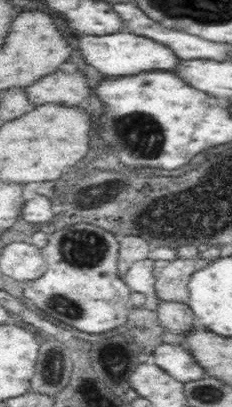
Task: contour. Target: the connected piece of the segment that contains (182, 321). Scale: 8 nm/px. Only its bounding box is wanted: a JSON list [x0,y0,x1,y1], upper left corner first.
[156,301,195,338]

